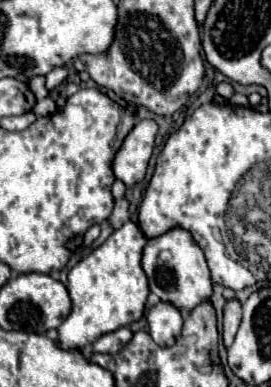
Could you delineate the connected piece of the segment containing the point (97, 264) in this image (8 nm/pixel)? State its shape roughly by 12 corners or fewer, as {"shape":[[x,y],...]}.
{"shape":[[126,222],[68,272],[58,346],[142,318],[146,236]]}

